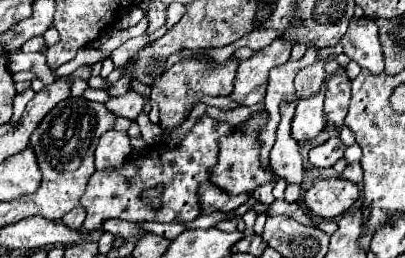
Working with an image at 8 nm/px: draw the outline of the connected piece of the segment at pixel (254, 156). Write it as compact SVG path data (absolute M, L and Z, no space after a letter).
M258 111L250 119L246 119L242 125L238 125L230 135L224 135L222 139L218 139L218 147L220 147L218 163L210 171L212 185L220 187L220 191L226 191L228 195L242 195L242 193L252 195L256 187L274 183L278 179L272 167L262 167L262 161L260 161L260 149L262 149L260 133L266 123L268 123L268 113Z

